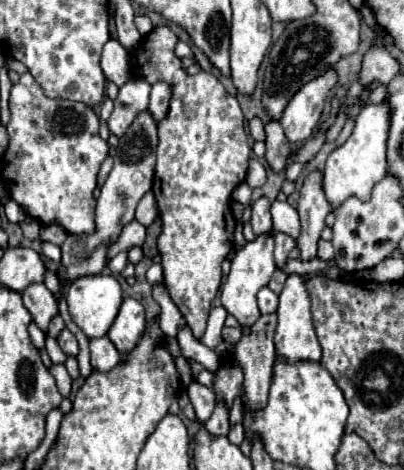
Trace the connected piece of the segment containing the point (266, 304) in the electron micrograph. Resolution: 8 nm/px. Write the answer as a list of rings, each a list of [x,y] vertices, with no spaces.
[[[267,286],[261,288],[257,294],[257,300],[259,300],[261,314],[269,314],[269,312],[277,310],[277,294],[271,288],[267,288]]]

